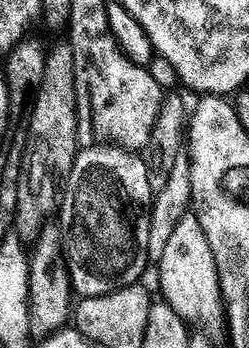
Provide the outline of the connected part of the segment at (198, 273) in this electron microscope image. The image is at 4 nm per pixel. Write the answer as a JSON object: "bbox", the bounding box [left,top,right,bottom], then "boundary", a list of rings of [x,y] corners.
{"bbox":[157,214,225,326],"boundary":[[[193,214],[186,215],[175,228],[163,255],[157,262],[159,286],[166,302],[172,307],[169,308],[174,315],[180,319],[192,318],[193,321],[201,322],[205,326],[217,326],[224,323],[225,306],[222,299],[218,297],[221,287],[215,263],[211,260],[201,262],[202,258],[206,259],[209,254],[207,248],[200,244],[204,239],[204,233],[195,216]]]}

